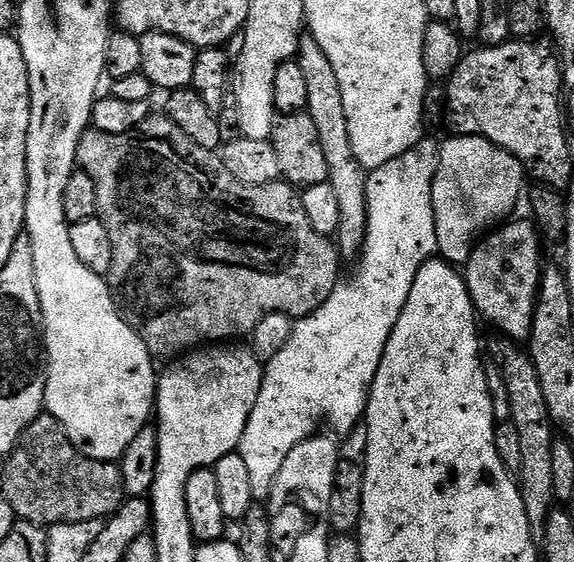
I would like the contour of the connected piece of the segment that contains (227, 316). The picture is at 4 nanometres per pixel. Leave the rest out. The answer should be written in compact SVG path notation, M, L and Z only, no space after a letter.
M151 116L139 124L131 132L112 134L111 132L99 132L88 129L79 140L77 149L77 165L95 183L95 196L99 196L97 205L97 217L111 232L111 272L107 276L110 290L124 317L138 336L143 340L145 347L149 349L154 359L173 360L178 356L184 356L198 348L204 348L210 344L225 344L230 340L241 340L244 336L252 335L255 324L263 320L265 314L279 312L286 314L288 318L305 318L313 314L328 300L331 292L335 292L338 282L342 281L341 265L343 259L337 252L332 237L315 232L311 226L311 220L307 220L307 212L301 203L301 194L288 182L272 182L262 186L248 186L239 184L231 172L227 172L227 164L223 164L220 153L216 150L199 148L191 136L183 133L168 116Z

